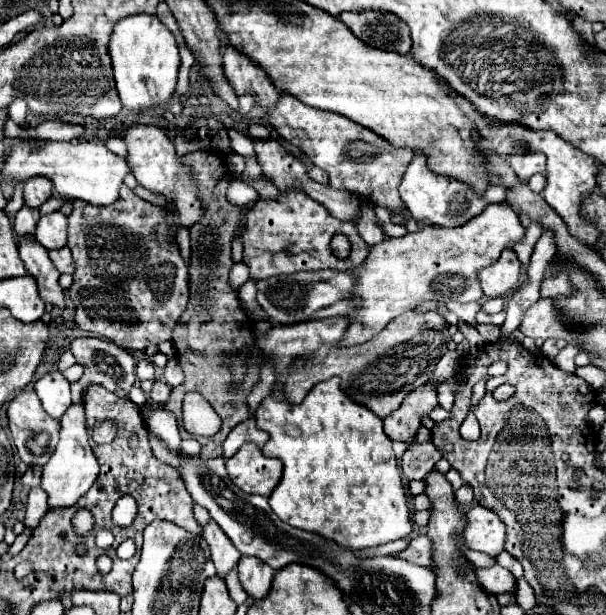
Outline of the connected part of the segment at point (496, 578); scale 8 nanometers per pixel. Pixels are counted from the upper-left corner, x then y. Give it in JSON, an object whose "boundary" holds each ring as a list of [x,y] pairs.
{"boundary":[[[493,565],[493,567],[475,567],[473,569],[479,579],[479,583],[493,595],[499,595],[499,593],[515,593],[517,589],[517,581],[515,577],[503,569],[501,565]]]}

